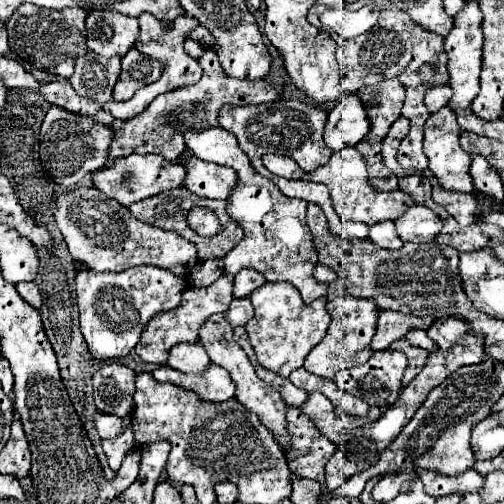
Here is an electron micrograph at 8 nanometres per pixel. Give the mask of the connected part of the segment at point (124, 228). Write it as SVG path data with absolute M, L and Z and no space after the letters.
M79 186L75 190L63 192L55 200L53 218L71 256L79 258L79 262L87 262L87 268L95 272L123 272L133 266L157 266L171 270L177 276L187 276L199 262L197 248L183 236L139 222L129 208L121 206L113 198L107 198L93 186Z

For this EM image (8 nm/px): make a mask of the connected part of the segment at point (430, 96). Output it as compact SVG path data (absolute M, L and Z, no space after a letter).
M433 86L431 92L425 94L425 106L429 114L435 113L441 106L445 106L447 98L449 98L449 88L447 86Z

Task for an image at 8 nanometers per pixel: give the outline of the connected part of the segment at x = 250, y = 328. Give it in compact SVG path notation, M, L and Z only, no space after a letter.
M269 282L251 294L251 302L255 306L255 318L247 322L245 330L257 360L264 368L287 378L295 368L303 366L307 354L323 340L329 326L329 314L325 310L327 298L323 296L313 304L303 304L299 292L289 284Z

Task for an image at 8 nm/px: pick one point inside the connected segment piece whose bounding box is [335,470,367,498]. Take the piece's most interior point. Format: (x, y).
(354, 486)

